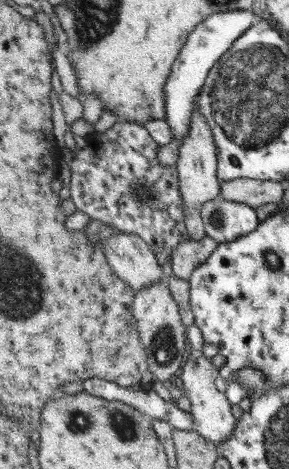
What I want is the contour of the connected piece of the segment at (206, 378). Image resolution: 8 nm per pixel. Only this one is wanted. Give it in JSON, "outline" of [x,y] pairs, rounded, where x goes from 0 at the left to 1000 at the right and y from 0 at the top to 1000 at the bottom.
{"outline":[[[657,746],[626,795],[626,814],[671,883],[671,915],[699,930],[734,938],[754,953],[768,942],[789,942],[817,917],[820,896],[803,883],[803,857],[789,849],[775,821],[765,817],[761,785],[734,776],[727,761],[706,759],[696,746]]]}

